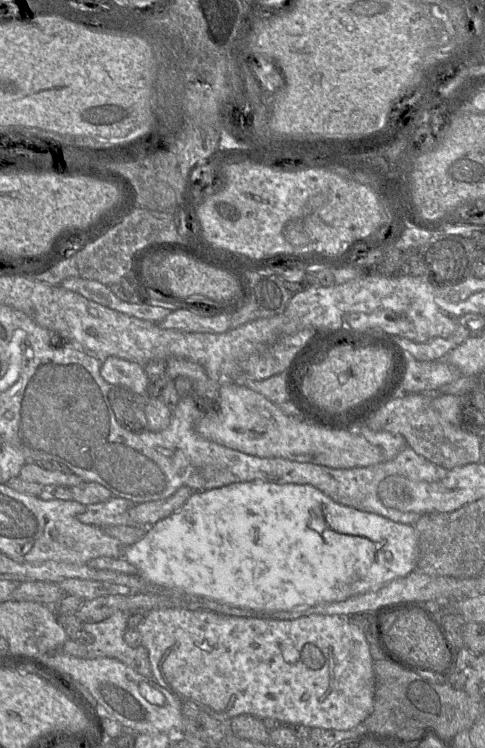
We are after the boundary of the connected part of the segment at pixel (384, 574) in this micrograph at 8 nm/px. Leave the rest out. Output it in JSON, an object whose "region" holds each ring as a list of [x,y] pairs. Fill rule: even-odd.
{"region":[[[253,481],[194,491],[179,510],[148,528],[127,525],[112,525],[101,528],[106,534],[121,542],[121,558],[134,565],[138,570],[138,575],[148,583],[156,587],[177,590],[188,595],[202,596],[203,598],[252,610],[257,615],[300,610],[319,604],[343,601],[374,591],[395,579],[411,573],[415,568],[418,556],[418,545],[413,525],[403,525],[374,513],[338,504],[319,489],[307,484],[279,485],[264,481]]]}

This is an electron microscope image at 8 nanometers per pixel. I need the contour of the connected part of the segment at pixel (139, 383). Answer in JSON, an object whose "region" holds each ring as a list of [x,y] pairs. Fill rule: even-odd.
{"region":[[[110,356],[102,360],[100,375],[111,385],[128,388],[136,394],[148,394],[150,379],[142,364]]]}

